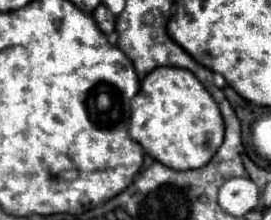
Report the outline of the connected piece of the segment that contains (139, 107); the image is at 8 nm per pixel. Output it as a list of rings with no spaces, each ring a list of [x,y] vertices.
[[[157,67],[143,79],[139,93],[131,101],[129,137],[137,141],[153,159],[157,159],[169,169],[175,171],[199,169],[211,161],[211,157],[223,143],[223,117],[213,97],[207,93],[207,89],[191,71],[177,67]]]

